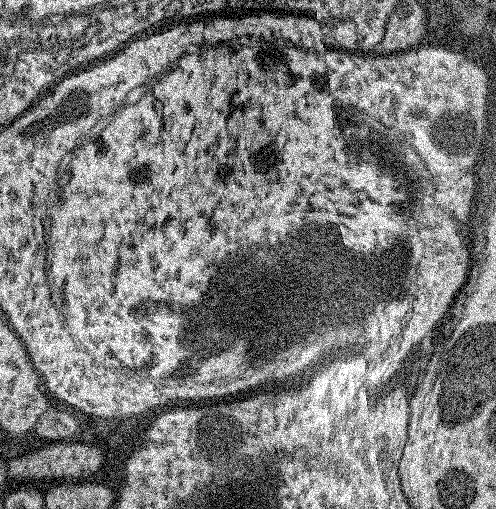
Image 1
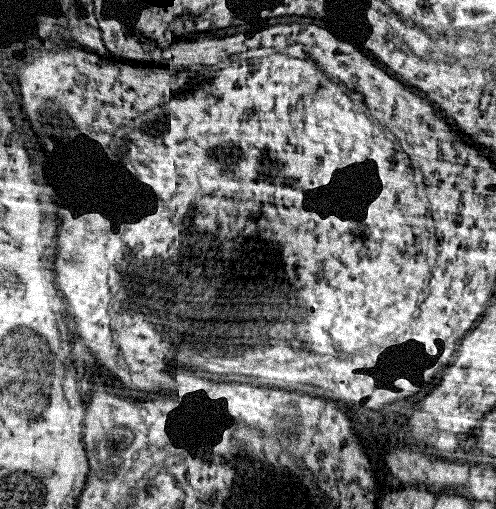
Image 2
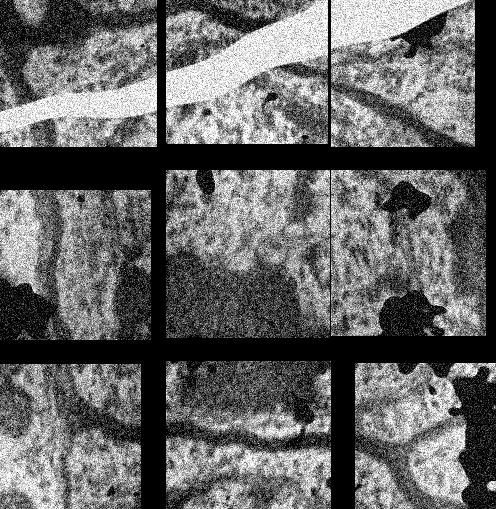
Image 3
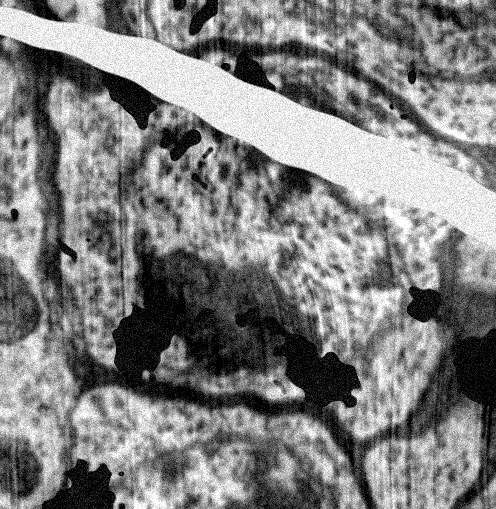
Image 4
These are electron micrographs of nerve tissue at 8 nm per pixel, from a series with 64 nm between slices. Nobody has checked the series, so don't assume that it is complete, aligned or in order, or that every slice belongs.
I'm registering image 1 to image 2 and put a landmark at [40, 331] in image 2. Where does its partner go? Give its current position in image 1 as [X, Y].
[469, 326]

